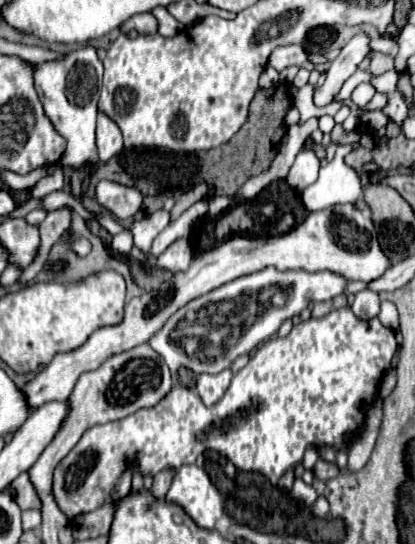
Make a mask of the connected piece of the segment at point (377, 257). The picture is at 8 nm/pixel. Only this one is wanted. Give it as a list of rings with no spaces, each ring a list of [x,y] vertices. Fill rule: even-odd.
[[[334,205],[324,211],[310,213],[304,223],[294,227],[286,235],[276,237],[230,237],[222,241],[216,249],[200,253],[194,257],[190,269],[186,273],[176,273],[170,283],[164,283],[156,293],[144,293],[126,303],[124,319],[116,325],[96,329],[88,341],[68,353],[58,353],[50,365],[46,365],[40,373],[34,375],[20,391],[26,397],[30,411],[36,411],[40,405],[48,401],[64,401],[70,397],[78,377],[86,371],[98,369],[108,357],[128,351],[136,345],[152,339],[166,321],[186,303],[210,293],[212,289],[234,281],[242,275],[250,275],[262,271],[264,267],[276,267],[280,271],[286,269],[304,269],[304,271],[334,271],[350,281],[374,281],[384,275],[392,261],[384,255],[378,243],[378,233],[372,223],[372,215],[368,209],[358,211],[354,205]]]

